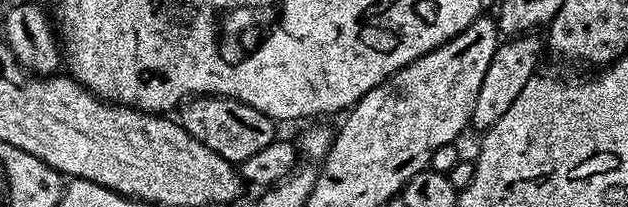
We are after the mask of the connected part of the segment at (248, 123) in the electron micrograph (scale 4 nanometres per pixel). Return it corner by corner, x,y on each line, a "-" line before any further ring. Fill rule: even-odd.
195,95
182,102
176,113
176,120
184,127
184,131
188,131
188,135
192,135
192,139
200,139
204,147
235,163
241,163
251,155
256,155
256,151
263,150
276,139
275,121
256,111
256,107
240,103
235,97

